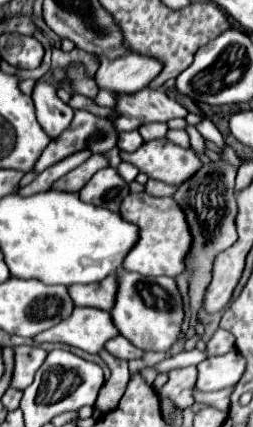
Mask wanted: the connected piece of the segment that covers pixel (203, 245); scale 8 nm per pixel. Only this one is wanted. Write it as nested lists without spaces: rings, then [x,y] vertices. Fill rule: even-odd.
[[[225,161],[203,165],[203,169],[197,175],[193,175],[189,181],[179,185],[177,193],[173,195],[173,199],[183,207],[189,227],[191,227],[191,233],[193,233],[193,247],[191,247],[193,251],[187,259],[187,271],[193,271],[193,277],[191,277],[191,309],[193,309],[193,313],[197,313],[203,303],[203,293],[211,281],[211,269],[213,269],[215,255],[219,251],[227,249],[237,239],[237,231],[235,231],[237,201],[233,195],[235,173],[237,173],[237,167],[231,167]]]

